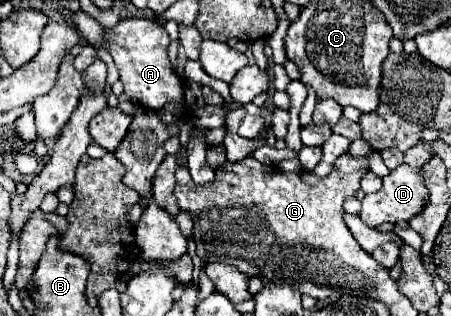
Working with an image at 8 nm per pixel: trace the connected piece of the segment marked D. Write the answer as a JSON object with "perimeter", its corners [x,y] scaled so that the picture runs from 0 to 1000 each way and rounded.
{"perimeter":[[[900,519],[882,525],[878,538],[869,538],[847,582],[847,601],[834,614],[812,614],[803,627],[803,665],[798,665],[798,690],[816,709],[816,715],[843,715],[851,703],[878,709],[878,703],[905,703],[918,677],[927,677],[936,665],[936,652],[949,639],[945,633],[945,589],[940,589],[940,557],[931,532],[909,532]]]}

